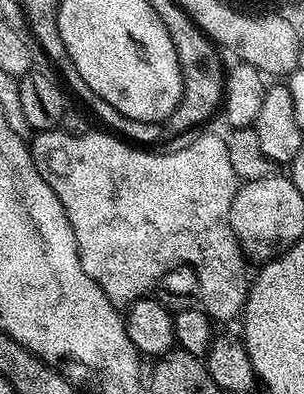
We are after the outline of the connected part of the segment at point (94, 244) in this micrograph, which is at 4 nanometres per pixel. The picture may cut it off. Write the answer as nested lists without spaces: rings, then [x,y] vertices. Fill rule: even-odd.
[[[64,129],[38,131],[31,139],[31,150],[37,171],[45,176],[47,185],[51,185],[55,197],[59,197],[59,201],[67,213],[67,221],[71,221],[71,229],[75,233],[75,241],[77,242],[77,252],[87,277],[97,281],[99,289],[103,289],[103,293],[112,301],[114,307],[125,309],[129,304],[146,294],[145,287],[151,286],[153,279],[160,277],[161,271],[173,271],[176,267],[193,267],[194,273],[197,274],[197,287],[201,290],[202,297],[205,298],[205,304],[203,304],[205,314],[214,321],[233,319],[236,315],[238,318],[245,310],[245,302],[249,300],[251,271],[249,275],[248,269],[244,267],[244,265],[246,266],[244,262],[241,262],[242,264],[229,263],[229,243],[231,247],[229,206],[237,192],[239,180],[235,169],[231,169],[231,153],[228,142],[222,136],[220,139],[217,135],[201,135],[194,143],[189,143],[186,147],[171,152],[170,155],[156,155],[153,149],[142,149],[140,146],[130,145],[118,138],[116,134],[101,131],[93,129],[84,135],[71,135]]]

